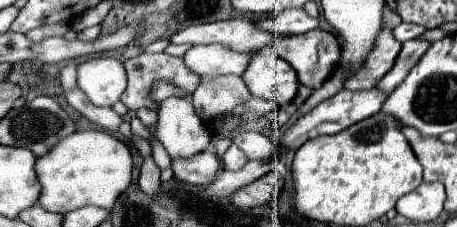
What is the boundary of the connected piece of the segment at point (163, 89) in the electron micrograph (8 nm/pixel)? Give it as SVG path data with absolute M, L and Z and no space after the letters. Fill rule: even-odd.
M155 83L155 85L153 85L153 91L151 91L151 97L153 97L153 99L163 101L163 99L167 99L167 97L171 97L171 95L183 97L185 93L183 93L183 91L177 91L177 87L173 87L171 83Z

